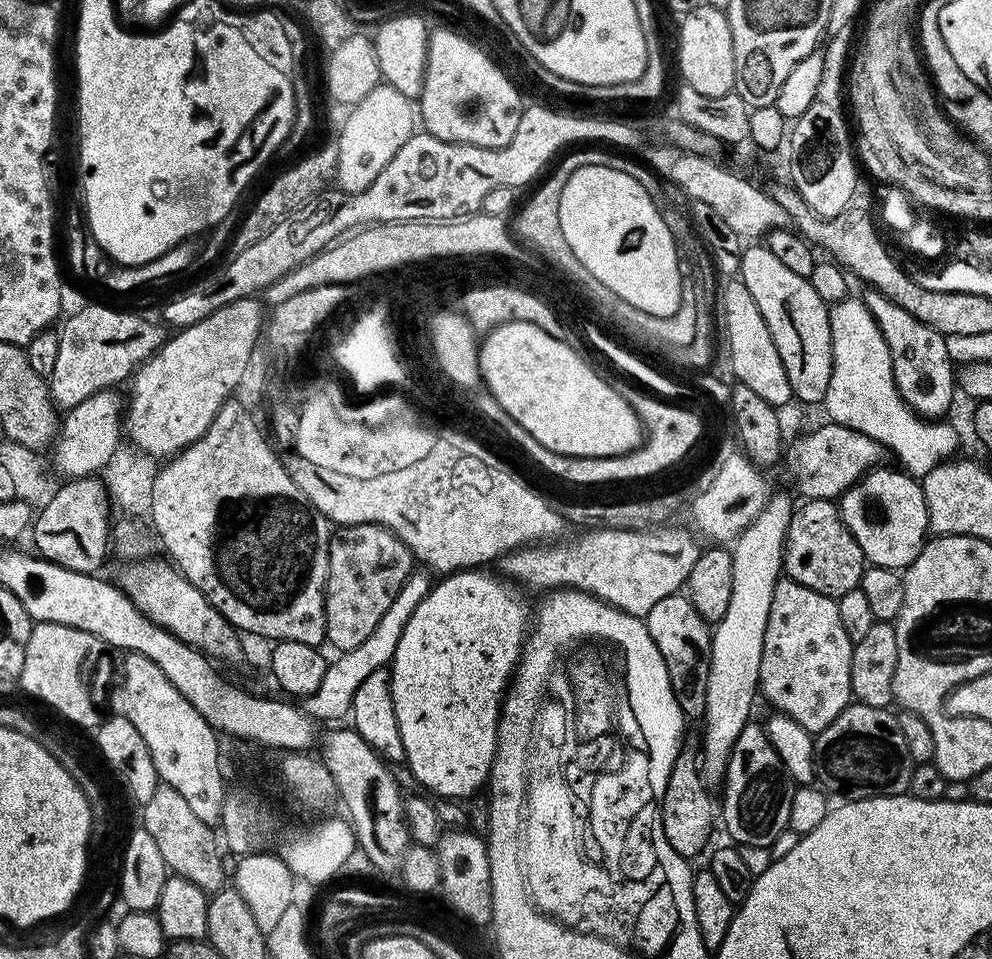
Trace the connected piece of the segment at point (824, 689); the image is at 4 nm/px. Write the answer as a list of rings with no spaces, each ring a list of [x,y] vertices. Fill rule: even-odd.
[[[780,579],[778,586],[774,586],[774,602],[770,602],[770,619],[766,622],[766,638],[762,642],[762,670],[760,671],[759,691],[762,693],[763,699],[765,696],[776,707],[773,709],[779,715],[794,718],[794,722],[798,722],[798,726],[802,726],[808,732],[815,734],[826,730],[826,726],[830,726],[830,722],[834,722],[834,718],[838,718],[838,714],[842,714],[842,710],[846,710],[848,705],[853,703],[854,700],[852,687],[850,686],[852,645],[850,638],[846,638],[846,629],[844,629],[842,622],[838,618],[838,606],[833,597],[818,594],[818,590],[810,590],[810,586],[802,586],[793,580]]]

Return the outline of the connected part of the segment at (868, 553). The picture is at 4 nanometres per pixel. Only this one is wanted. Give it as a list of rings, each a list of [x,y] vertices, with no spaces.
[[[877,466],[860,477],[859,482],[851,484],[844,491],[843,496],[839,497],[838,507],[840,517],[846,522],[850,534],[854,534],[858,546],[862,546],[862,554],[869,565],[907,570],[914,562],[914,558],[918,558],[918,554],[923,550],[930,536],[924,485],[917,477],[909,476],[899,467],[896,467],[897,469],[888,467]]]

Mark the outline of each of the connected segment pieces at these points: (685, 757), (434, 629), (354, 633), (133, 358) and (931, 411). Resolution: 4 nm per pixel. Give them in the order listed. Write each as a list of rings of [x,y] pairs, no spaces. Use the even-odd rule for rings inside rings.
[[[685,743],[677,754],[673,769],[670,770],[665,796],[660,803],[662,830],[666,834],[666,842],[670,842],[678,855],[685,858],[698,855],[712,836],[712,796],[708,792],[711,791],[700,771],[697,745]]]
[[[465,570],[454,572],[443,577],[440,585],[438,583],[422,598],[422,602],[413,612],[413,616],[406,622],[405,629],[398,641],[397,649],[394,650],[390,663],[392,673],[392,697],[394,698],[394,714],[398,718],[398,734],[402,734],[402,746],[404,747],[404,760],[406,766],[414,774],[417,785],[422,789],[429,788],[433,797],[446,800],[463,801],[463,796],[472,796],[480,787],[482,789],[489,783],[492,763],[495,760],[496,735],[500,730],[500,713],[502,701],[506,695],[506,689],[513,679],[514,673],[520,663],[520,653],[523,652],[526,637],[530,632],[528,624],[528,608],[520,597],[521,589],[515,583],[501,578],[499,575],[491,576],[488,570]]]
[[[381,524],[337,527],[328,542],[328,585],[324,587],[327,643],[340,652],[361,646],[413,571],[412,553],[390,529]]]
[[[88,302],[73,317],[65,319],[58,328],[58,358],[54,370],[47,377],[48,389],[57,409],[78,406],[86,398],[111,389],[129,379],[141,364],[164,347],[165,325],[136,312],[119,312],[104,304]],[[64,324],[64,325],[63,325]],[[61,327],[61,328],[60,328]]]
[[[865,291],[862,299],[870,310],[874,322],[878,322],[878,330],[882,330],[882,338],[886,338],[886,346],[890,350],[890,362],[894,370],[894,382],[902,394],[908,407],[921,418],[940,418],[952,404],[952,395],[958,392],[958,376],[954,371],[954,362],[950,354],[946,354],[946,342],[942,333],[926,326],[910,314],[910,310],[902,310],[898,302],[890,302],[881,292]]]

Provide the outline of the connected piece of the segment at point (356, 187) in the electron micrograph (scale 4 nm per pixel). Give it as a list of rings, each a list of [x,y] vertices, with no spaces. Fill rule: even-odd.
[[[387,82],[370,90],[370,94],[366,94],[366,98],[362,98],[355,104],[353,114],[350,115],[350,120],[345,129],[342,130],[337,143],[338,156],[336,158],[335,179],[344,187],[345,193],[361,192],[366,190],[366,186],[370,186],[370,182],[374,182],[374,178],[382,170],[382,166],[386,166],[386,162],[390,162],[390,158],[394,158],[394,154],[398,154],[398,150],[402,150],[404,143],[414,135],[412,120],[414,124],[413,101],[398,90],[394,90],[392,85]]]

